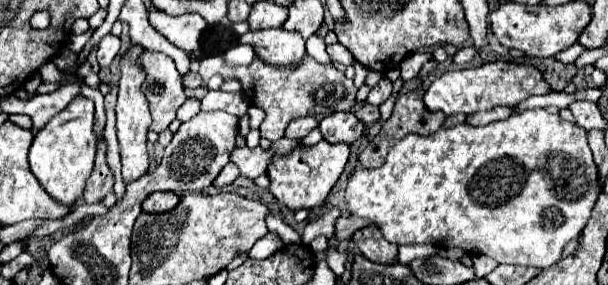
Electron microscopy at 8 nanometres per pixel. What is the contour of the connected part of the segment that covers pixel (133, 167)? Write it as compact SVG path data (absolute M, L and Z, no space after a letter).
M132 44L130 50L124 54L120 62L122 78L120 78L120 92L118 92L118 102L116 102L116 136L120 144L120 160L122 160L122 178L124 182L132 182L142 178L148 172L150 160L148 160L148 150L146 150L146 134L150 128L150 112L146 106L146 98L140 90L142 86L142 70L138 66L138 54L142 52L140 46Z

